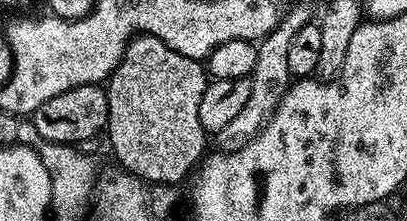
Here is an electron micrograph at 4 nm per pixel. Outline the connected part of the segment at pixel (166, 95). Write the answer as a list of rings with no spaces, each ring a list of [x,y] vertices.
[[[137,34],[130,42],[128,48],[124,51],[124,56],[120,59],[120,64],[112,70],[111,75],[106,80],[106,90],[108,92],[108,125],[106,136],[108,143],[112,146],[112,151],[116,154],[116,159],[121,168],[127,171],[129,175],[136,176],[137,179],[148,185],[180,185],[180,182],[187,180],[193,174],[194,168],[205,158],[204,139],[206,133],[202,129],[202,121],[198,121],[198,105],[202,105],[202,93],[208,88],[210,82],[206,74],[206,67],[199,59],[191,59],[158,41],[158,37],[153,35]]]

